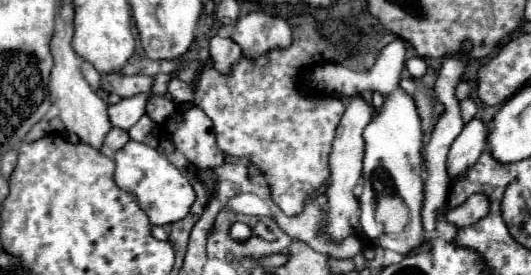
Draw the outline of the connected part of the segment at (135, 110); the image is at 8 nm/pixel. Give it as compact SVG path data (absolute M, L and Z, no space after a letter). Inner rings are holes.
M142 93L138 95L138 99L122 99L118 105L110 105L108 117L112 127L130 129L146 113L148 99L150 99L150 93Z

